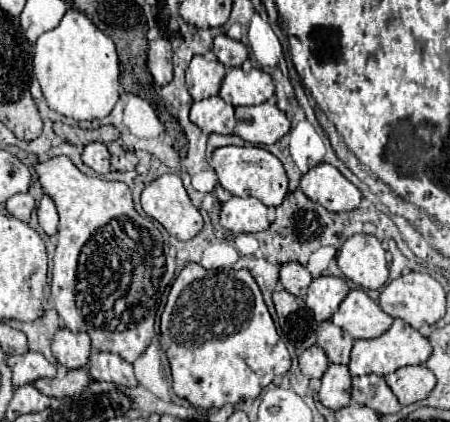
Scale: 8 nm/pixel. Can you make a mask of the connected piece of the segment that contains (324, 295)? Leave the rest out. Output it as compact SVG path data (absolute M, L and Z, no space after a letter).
M319 276L311 282L307 294L307 308L313 312L315 322L329 320L339 308L341 300L347 296L349 286L343 278L335 276Z

